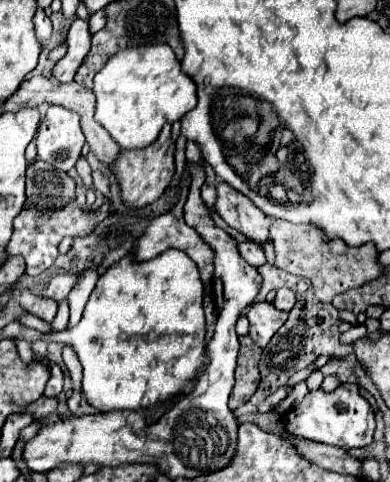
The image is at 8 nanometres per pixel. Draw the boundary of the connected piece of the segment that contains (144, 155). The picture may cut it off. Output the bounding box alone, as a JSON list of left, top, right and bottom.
[115,125,175,207]

